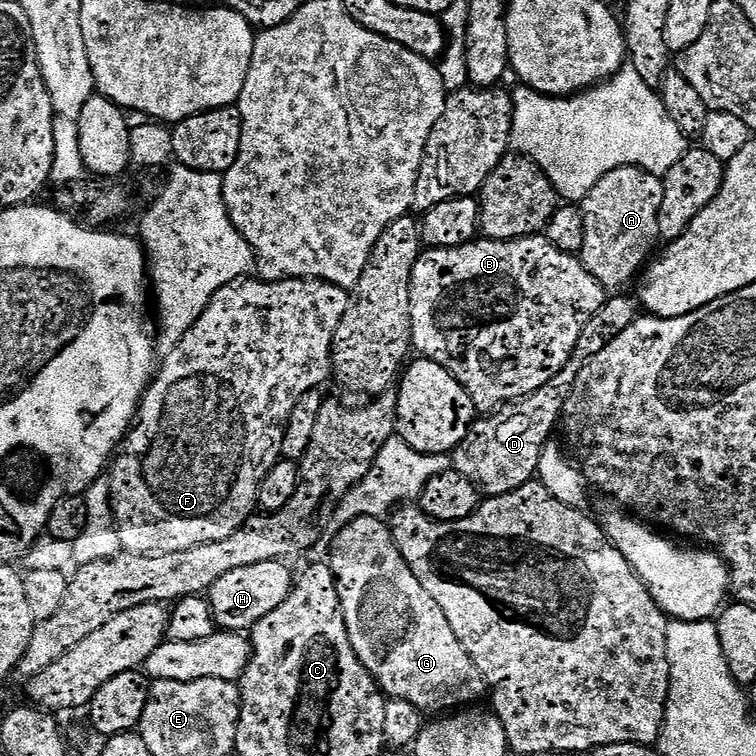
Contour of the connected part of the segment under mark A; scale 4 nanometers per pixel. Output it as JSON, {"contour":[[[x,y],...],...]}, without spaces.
{"contour":[[[625,166],[607,172],[584,197],[584,241],[578,259],[604,289],[620,290],[627,280],[635,281],[653,255],[652,247],[658,241],[660,231],[661,195],[661,181],[653,173],[645,172],[643,168]]]}

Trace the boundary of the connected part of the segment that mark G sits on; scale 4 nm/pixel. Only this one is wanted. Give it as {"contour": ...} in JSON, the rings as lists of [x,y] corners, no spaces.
{"contour":[[[363,516],[335,534],[330,567],[338,586],[340,609],[346,622],[350,646],[358,662],[362,662],[365,670],[376,680],[380,691],[385,697],[405,700],[421,714],[448,714],[475,705],[472,703],[483,692],[485,695],[484,679],[473,666],[470,654],[466,654],[458,638],[454,638],[454,630],[450,630],[450,622],[446,622],[442,606],[438,606],[438,602],[434,602],[434,598],[422,590],[422,582],[418,582],[410,566],[406,566],[389,525],[381,517]]]}

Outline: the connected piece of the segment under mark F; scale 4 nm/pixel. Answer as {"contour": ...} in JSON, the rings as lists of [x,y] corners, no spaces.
{"contour":[[[285,278],[271,282],[255,279],[231,283],[218,290],[204,313],[198,318],[198,322],[194,322],[194,326],[186,330],[182,342],[178,342],[178,346],[174,346],[174,350],[170,350],[170,354],[163,357],[164,365],[161,368],[159,365],[154,379],[149,383],[136,418],[122,441],[122,447],[111,461],[107,481],[112,498],[112,517],[116,520],[116,534],[125,553],[161,556],[174,554],[178,550],[190,550],[194,546],[210,542],[222,542],[222,538],[230,538],[230,534],[234,534],[234,530],[242,527],[257,511],[256,499],[260,493],[260,485],[268,477],[272,467],[282,458],[280,454],[282,438],[289,414],[302,398],[302,394],[317,391],[321,387],[320,383],[332,372],[332,343],[334,334],[348,309],[349,293],[336,284],[326,284],[323,280],[311,278]]]}

